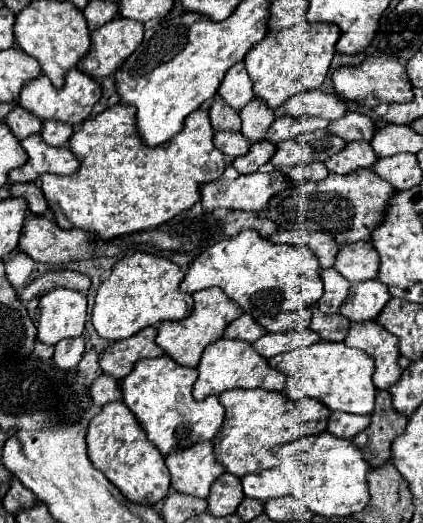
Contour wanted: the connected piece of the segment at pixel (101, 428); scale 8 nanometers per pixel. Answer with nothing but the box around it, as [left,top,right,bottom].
[87,401,171,505]

